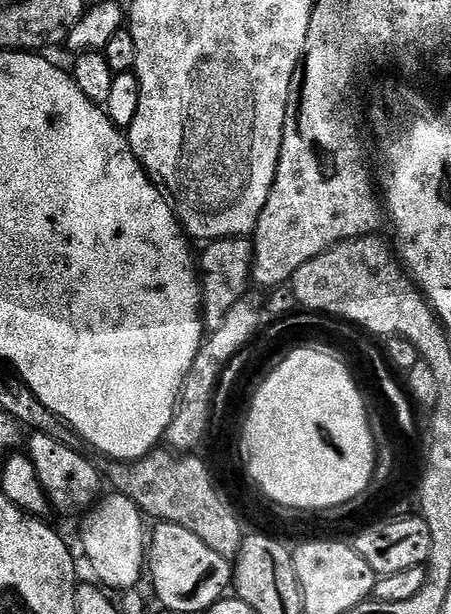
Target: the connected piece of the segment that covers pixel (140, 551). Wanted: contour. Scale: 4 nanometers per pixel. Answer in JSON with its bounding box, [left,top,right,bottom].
[82,491,148,591]

